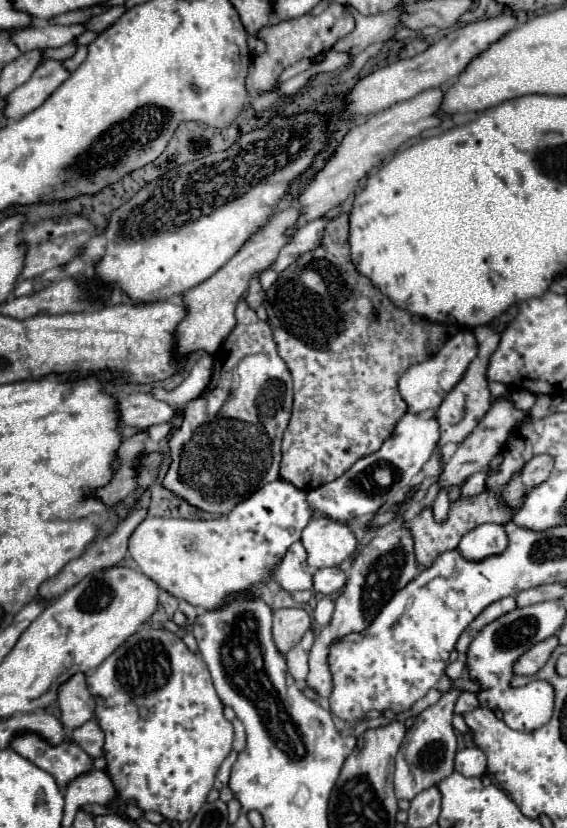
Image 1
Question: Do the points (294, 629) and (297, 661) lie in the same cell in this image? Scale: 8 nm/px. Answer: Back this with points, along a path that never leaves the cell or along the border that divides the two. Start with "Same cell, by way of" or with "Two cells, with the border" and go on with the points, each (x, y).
Two cells, with the border (285, 654), (290, 649), (292, 649), (294, 645), (297, 645), (302, 640), (302, 637), (309, 630), (313, 629)

